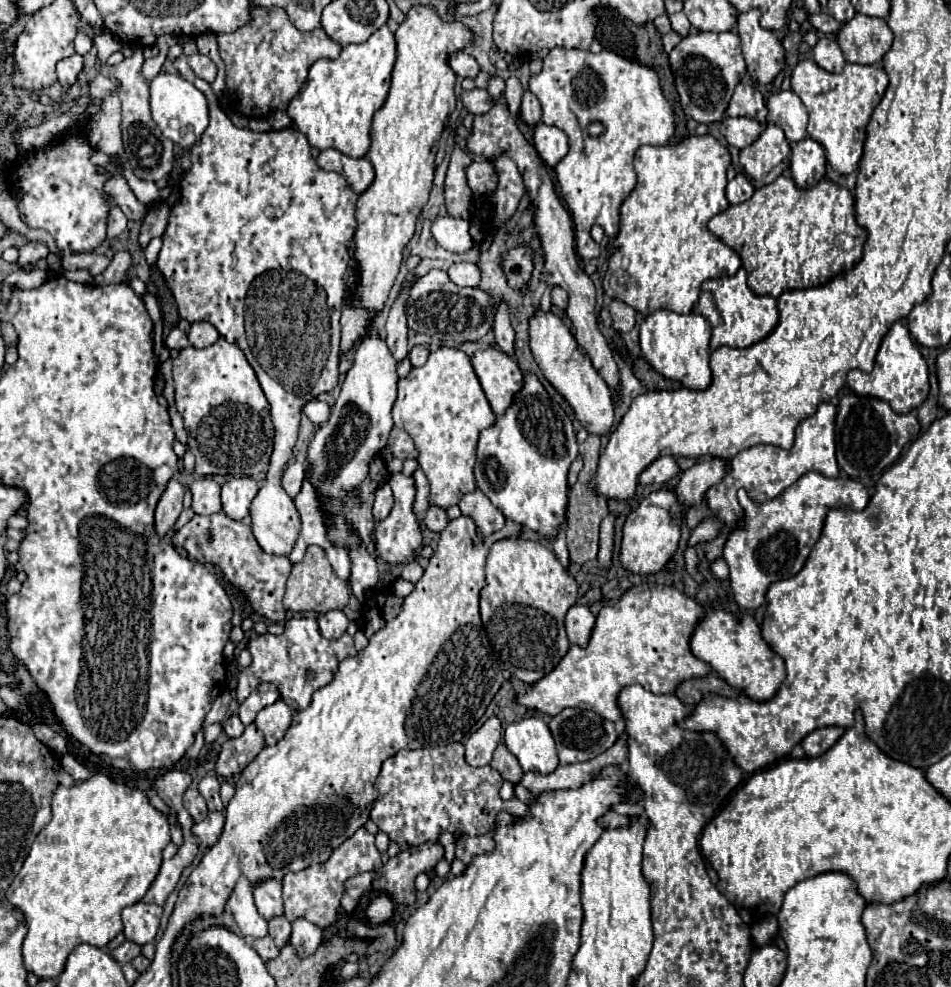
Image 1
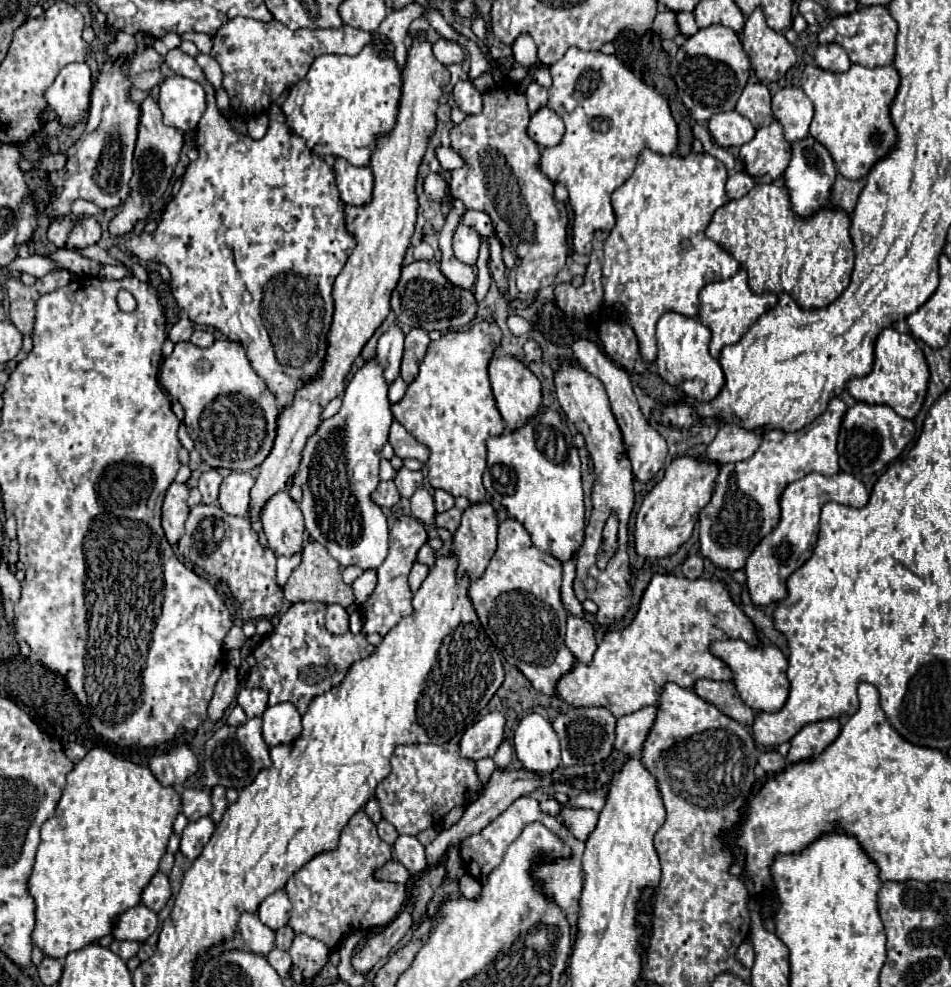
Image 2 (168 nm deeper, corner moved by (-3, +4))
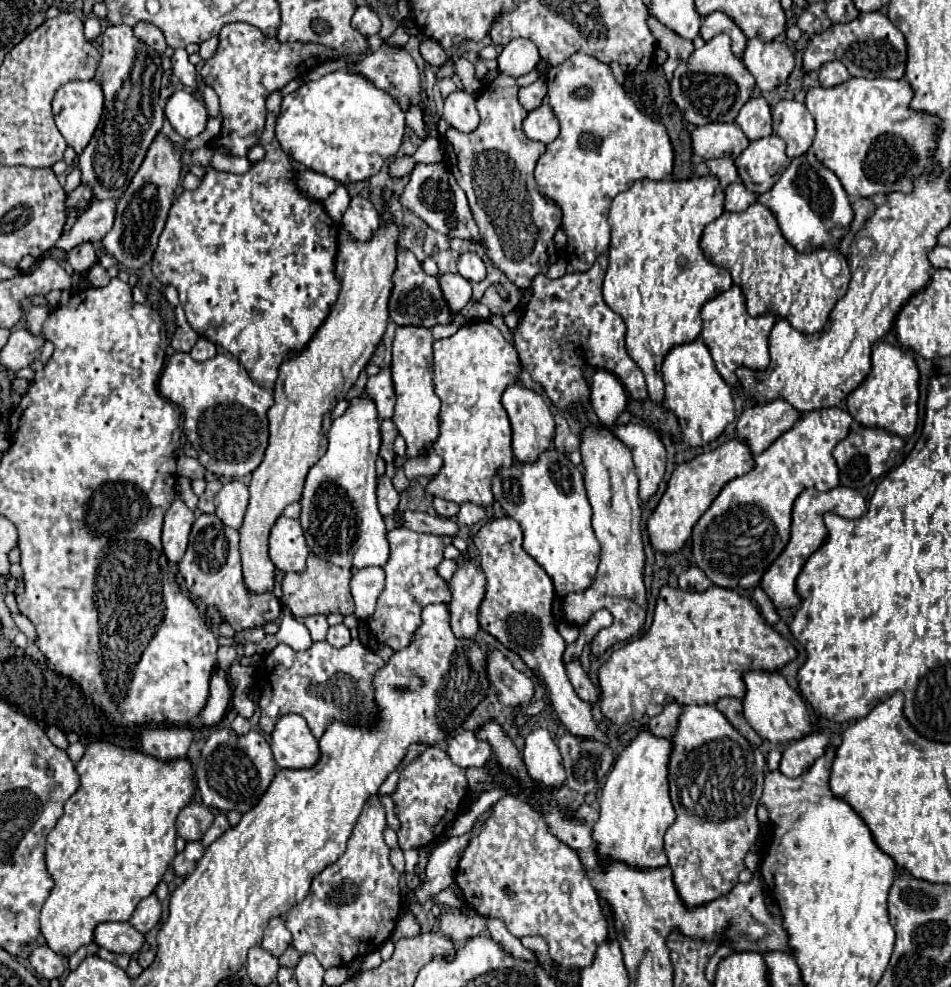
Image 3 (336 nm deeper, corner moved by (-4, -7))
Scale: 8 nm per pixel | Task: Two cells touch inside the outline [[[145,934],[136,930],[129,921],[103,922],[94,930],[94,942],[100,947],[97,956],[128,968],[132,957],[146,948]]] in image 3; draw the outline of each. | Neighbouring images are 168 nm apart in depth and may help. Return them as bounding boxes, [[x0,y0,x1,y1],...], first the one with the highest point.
[[94,921,146,956],[97,948,132,969]]

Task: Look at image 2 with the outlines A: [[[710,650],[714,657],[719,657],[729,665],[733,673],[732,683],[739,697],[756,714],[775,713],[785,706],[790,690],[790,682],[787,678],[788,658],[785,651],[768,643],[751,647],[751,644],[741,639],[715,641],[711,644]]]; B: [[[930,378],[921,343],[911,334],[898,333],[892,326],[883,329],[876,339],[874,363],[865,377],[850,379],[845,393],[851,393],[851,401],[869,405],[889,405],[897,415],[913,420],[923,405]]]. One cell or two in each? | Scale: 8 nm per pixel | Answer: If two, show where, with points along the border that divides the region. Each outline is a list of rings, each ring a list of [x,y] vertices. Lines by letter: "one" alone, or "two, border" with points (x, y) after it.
A: one
B: one

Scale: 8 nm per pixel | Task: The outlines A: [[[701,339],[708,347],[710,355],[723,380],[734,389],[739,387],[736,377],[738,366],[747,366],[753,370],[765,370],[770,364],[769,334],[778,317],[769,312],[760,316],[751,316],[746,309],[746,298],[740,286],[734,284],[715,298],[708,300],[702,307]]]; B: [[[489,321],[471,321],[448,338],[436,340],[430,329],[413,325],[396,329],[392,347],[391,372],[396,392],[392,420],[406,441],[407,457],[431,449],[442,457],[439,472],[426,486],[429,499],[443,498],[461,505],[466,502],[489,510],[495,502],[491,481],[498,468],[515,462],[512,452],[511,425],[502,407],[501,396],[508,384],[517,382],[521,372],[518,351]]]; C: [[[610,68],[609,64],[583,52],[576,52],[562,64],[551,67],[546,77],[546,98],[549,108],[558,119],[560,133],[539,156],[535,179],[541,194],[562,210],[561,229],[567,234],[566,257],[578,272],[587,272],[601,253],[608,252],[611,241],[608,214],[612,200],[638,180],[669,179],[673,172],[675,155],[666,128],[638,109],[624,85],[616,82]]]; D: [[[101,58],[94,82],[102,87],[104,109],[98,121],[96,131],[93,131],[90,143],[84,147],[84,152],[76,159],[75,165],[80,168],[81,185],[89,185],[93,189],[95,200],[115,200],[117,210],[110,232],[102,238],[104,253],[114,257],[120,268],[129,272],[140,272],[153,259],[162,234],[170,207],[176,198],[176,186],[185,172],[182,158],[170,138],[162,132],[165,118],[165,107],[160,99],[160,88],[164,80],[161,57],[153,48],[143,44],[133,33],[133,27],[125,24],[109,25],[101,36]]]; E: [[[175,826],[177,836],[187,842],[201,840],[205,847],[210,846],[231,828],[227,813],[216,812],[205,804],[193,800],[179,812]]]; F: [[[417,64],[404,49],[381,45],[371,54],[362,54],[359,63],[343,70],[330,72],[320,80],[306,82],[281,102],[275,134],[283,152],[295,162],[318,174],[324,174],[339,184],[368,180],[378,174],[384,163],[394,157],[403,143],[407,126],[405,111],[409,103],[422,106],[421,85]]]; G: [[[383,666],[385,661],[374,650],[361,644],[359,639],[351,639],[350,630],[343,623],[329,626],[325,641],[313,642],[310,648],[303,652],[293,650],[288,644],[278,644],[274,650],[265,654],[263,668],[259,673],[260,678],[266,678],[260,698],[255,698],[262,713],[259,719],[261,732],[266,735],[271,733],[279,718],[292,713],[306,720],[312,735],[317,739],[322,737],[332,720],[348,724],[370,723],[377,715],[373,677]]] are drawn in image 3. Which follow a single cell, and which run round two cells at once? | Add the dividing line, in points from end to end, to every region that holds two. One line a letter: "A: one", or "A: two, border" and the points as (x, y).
A: one
B: two, border (434, 340), (430, 366), (433, 392), (440, 406), (437, 414), (438, 434), (429, 448)
C: one
D: two, border (161, 131), (147, 147), (139, 167), (116, 202)
E: two, border (216, 812), (213, 821), (201, 836), (201, 839)
F: two, border (347, 68), (365, 75), (376, 86), (387, 91), (404, 111)
G: two, border (351, 639), (348, 644), (342, 647), (334, 647), (327, 641), (324, 641)

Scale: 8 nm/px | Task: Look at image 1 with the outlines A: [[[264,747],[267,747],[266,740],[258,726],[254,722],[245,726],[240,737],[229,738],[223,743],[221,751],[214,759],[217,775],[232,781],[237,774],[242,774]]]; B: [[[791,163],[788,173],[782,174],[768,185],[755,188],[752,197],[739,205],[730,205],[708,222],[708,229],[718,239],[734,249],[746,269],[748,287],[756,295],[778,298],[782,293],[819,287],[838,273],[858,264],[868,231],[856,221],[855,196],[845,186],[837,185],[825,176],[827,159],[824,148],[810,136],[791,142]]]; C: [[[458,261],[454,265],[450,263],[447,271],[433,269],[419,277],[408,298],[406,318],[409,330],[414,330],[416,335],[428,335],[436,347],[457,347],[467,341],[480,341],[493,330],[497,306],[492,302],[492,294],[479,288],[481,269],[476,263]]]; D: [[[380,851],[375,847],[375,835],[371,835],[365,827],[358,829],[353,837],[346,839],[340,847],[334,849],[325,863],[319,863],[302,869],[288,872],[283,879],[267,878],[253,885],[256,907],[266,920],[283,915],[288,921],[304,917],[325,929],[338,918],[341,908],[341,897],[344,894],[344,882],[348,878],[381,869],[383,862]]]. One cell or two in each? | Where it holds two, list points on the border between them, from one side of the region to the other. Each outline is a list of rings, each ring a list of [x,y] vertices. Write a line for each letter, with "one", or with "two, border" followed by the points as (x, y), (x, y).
A: one
B: two, border (789, 172), (790, 176), (802, 188), (808, 188), (824, 176)
C: two, border (447, 271), (449, 278), (456, 284), (461, 286), (478, 286)
D: two, border (281, 880), (282, 897), (283, 913)

